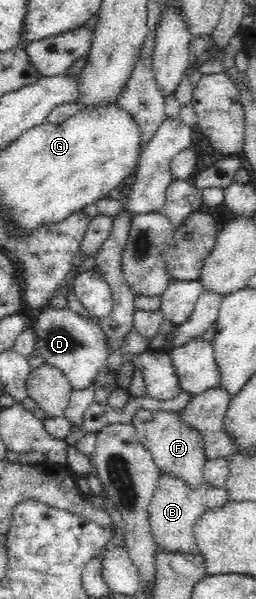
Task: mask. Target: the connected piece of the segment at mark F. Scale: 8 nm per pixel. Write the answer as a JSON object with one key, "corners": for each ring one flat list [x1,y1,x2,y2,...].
{"corners":[[139,407,135,411,131,423,137,430,139,440,151,452,160,473,172,473,193,489,199,487,201,483,205,483,203,470,208,457,204,454,203,438,196,429,183,421,179,411]]}

